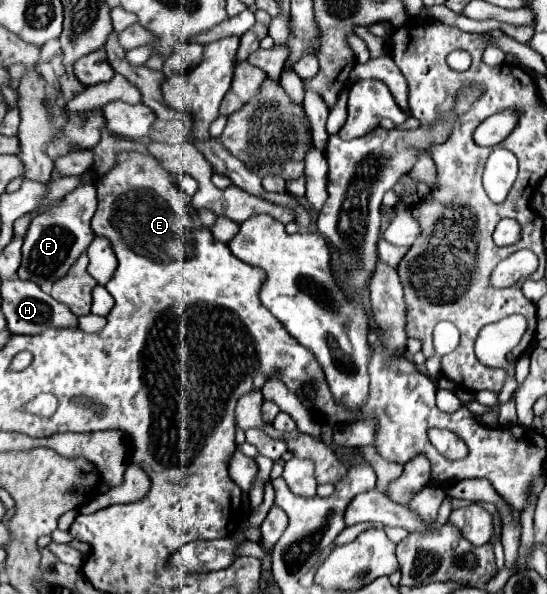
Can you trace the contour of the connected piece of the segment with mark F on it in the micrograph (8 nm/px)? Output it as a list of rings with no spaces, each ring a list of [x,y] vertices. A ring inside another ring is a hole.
[[[82,184],[74,192],[66,194],[62,206],[34,218],[24,238],[22,264],[18,268],[18,276],[24,280],[32,280],[44,292],[50,292],[52,284],[60,280],[78,260],[78,256],[90,246],[94,238],[94,232],[90,228],[94,212],[96,212],[96,186]]]

